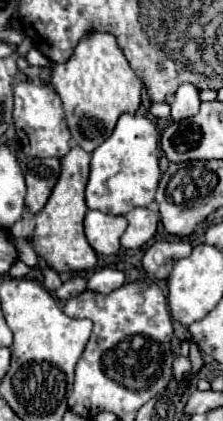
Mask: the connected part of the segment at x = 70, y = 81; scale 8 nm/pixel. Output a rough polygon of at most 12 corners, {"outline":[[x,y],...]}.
{"outline":[[104,32],[54,64],[72,142],[92,152],[142,82]]}

